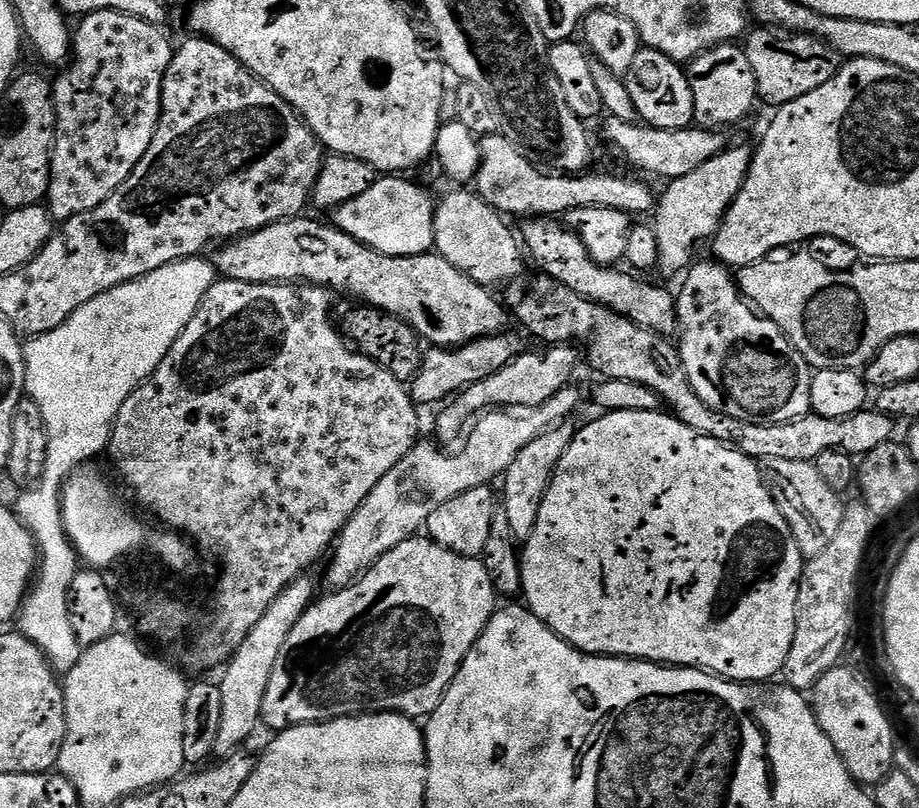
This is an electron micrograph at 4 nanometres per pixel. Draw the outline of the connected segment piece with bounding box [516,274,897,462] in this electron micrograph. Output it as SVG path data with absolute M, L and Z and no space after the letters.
M543 274L537 277L516 308L516 316L529 337L532 335L540 340L548 340L544 342L552 346L584 344L593 370L601 372L601 377L638 382L654 390L665 405L669 404L667 407L671 415L690 426L690 430L729 444L752 460L759 462L766 458L787 458L789 462L814 462L822 450L842 450L853 458L862 458L870 450L889 443L895 437L892 435L896 432L897 421L875 410L856 412L846 418L822 418L809 414L785 424L758 424L755 420L722 414L698 398L694 386L690 386L690 378L686 378L679 347L669 337L646 330L625 316L574 294L574 290L562 286L554 278Z

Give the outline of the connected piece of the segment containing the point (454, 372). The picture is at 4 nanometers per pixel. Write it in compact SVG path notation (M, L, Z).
M505 330L495 336L483 336L469 344L461 344L459 348L429 347L423 353L419 370L410 381L412 399L420 406L432 404L435 400L447 401L463 392L468 385L482 382L482 378L490 378L490 374L502 370L502 366L516 360L525 352L525 337L520 336L515 336L511 330Z

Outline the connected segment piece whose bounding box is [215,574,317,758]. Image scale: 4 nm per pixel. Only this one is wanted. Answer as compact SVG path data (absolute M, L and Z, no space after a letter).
M311 575L300 576L274 602L270 602L270 610L262 614L262 619L254 625L254 630L246 634L246 642L238 646L238 650L223 669L224 677L218 680L222 694L222 719L218 722L218 742L215 755L223 758L239 752L244 743L261 727L262 698L266 698L266 686L270 686L270 674L274 674L274 666L278 662L278 654L282 646L286 646L286 638L290 638L290 630L298 626L298 618L306 614L306 610L317 599L316 584Z

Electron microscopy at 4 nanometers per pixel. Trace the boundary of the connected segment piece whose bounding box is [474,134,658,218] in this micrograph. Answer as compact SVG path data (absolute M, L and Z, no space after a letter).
M504 134L486 136L480 140L480 168L476 172L474 188L491 208L519 218L556 218L573 208L609 208L636 216L638 212L651 213L658 203L657 193L652 193L650 185L628 176L553 174L540 168L535 168Z

